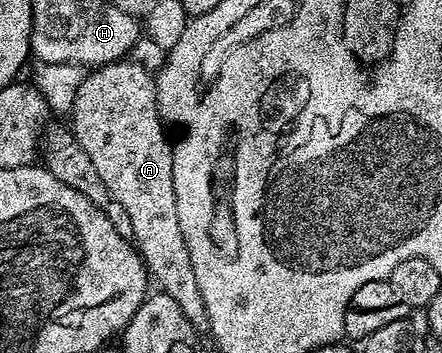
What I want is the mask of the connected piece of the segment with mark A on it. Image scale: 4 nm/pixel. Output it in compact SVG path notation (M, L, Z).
M130 58L98 65L84 75L81 86L77 88L69 113L69 127L85 154L89 154L97 174L101 174L101 182L109 186L109 194L113 194L113 198L117 198L117 202L125 206L125 214L129 214L129 222L133 222L133 243L139 257L143 259L150 279L159 283L161 291L169 294L169 298L173 298L173 302L181 306L185 318L189 318L195 331L203 334L208 331L205 304L201 302L201 290L197 286L193 262L189 258L189 250L185 246L185 238L181 234L177 218L177 194L173 190L172 141L169 136L167 140L168 129L159 114L155 82L156 77L148 69Z

